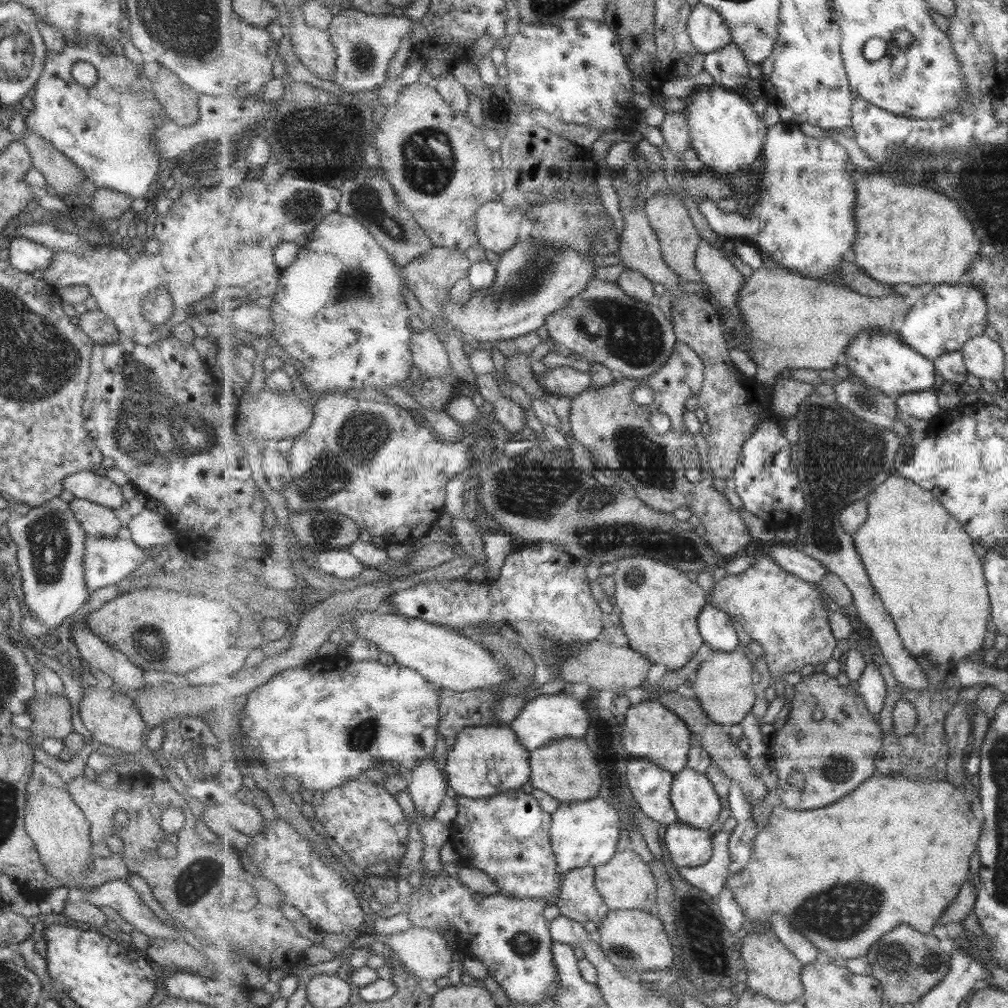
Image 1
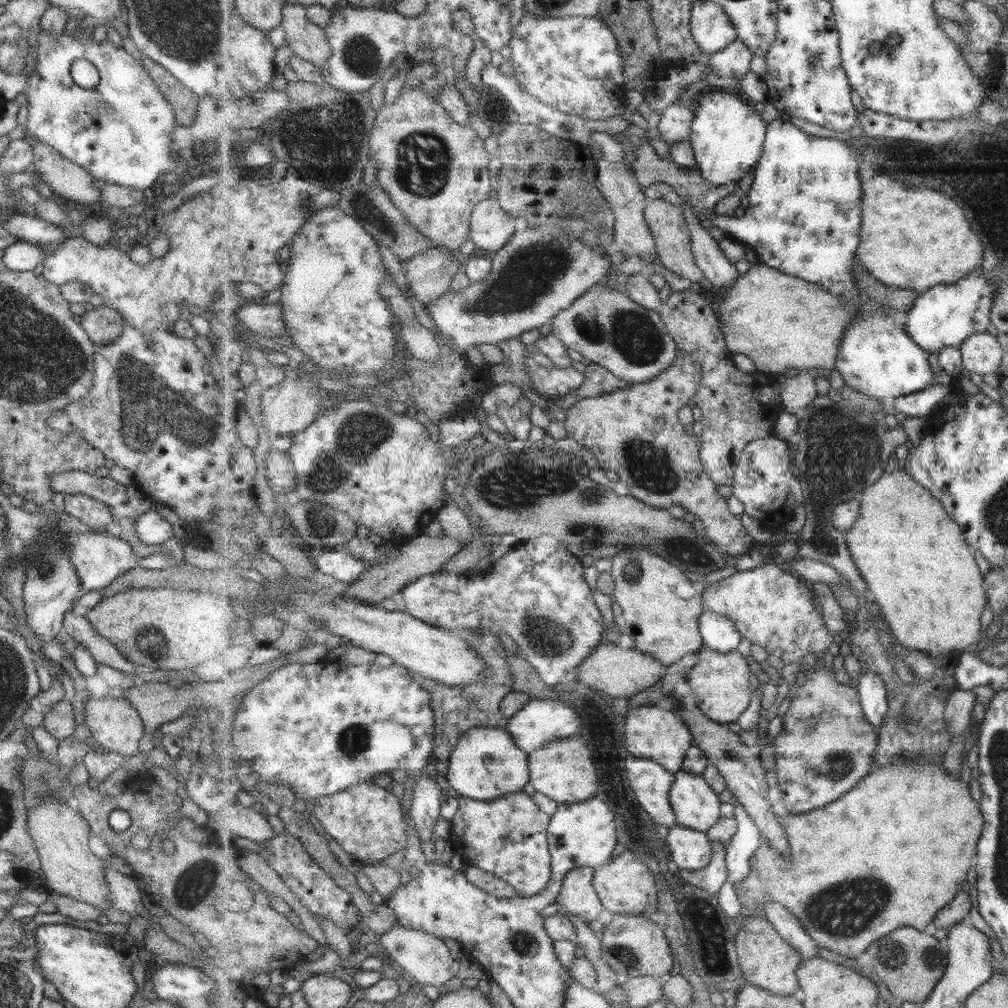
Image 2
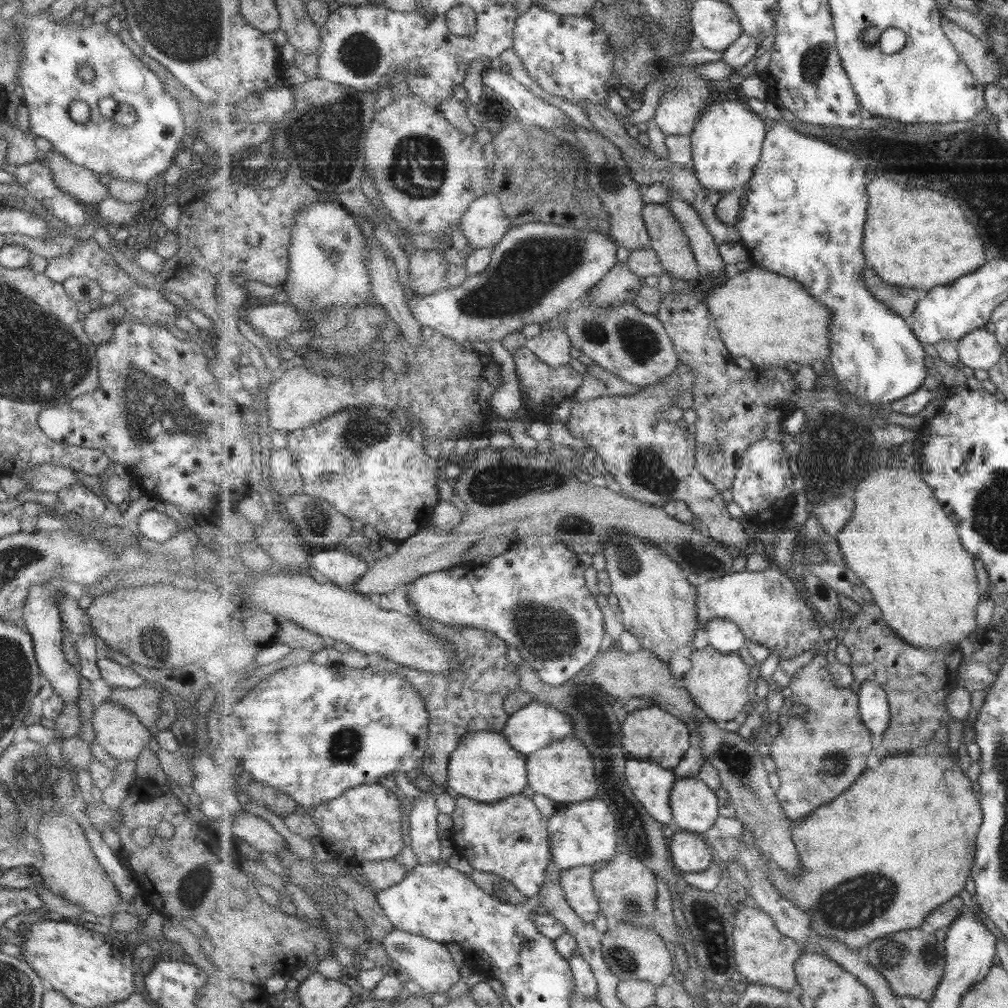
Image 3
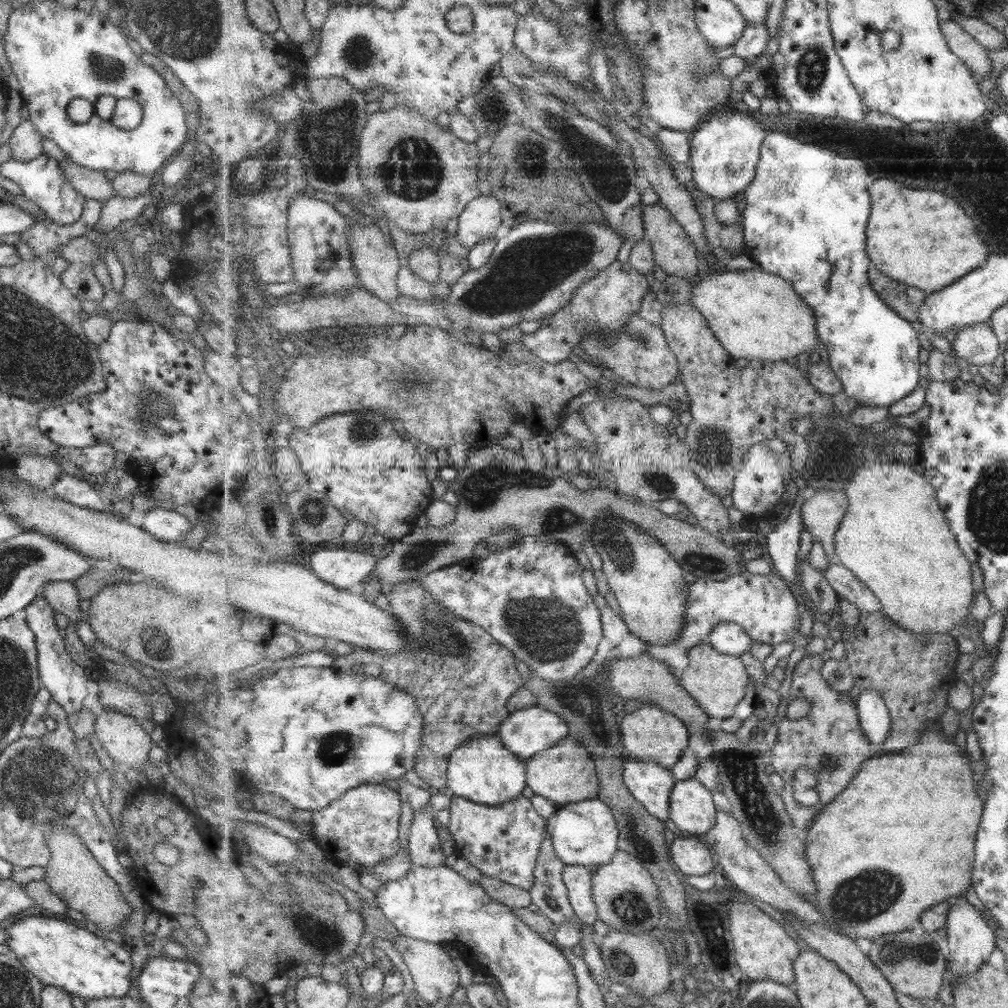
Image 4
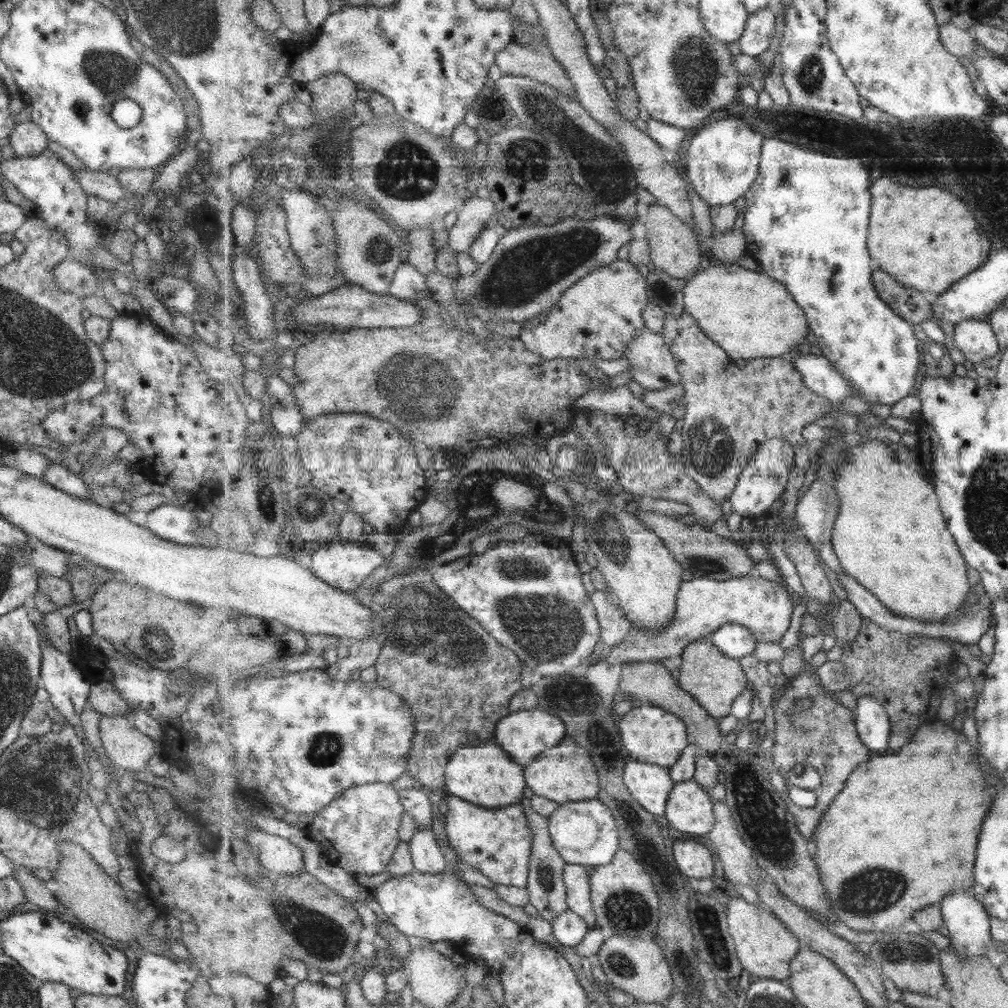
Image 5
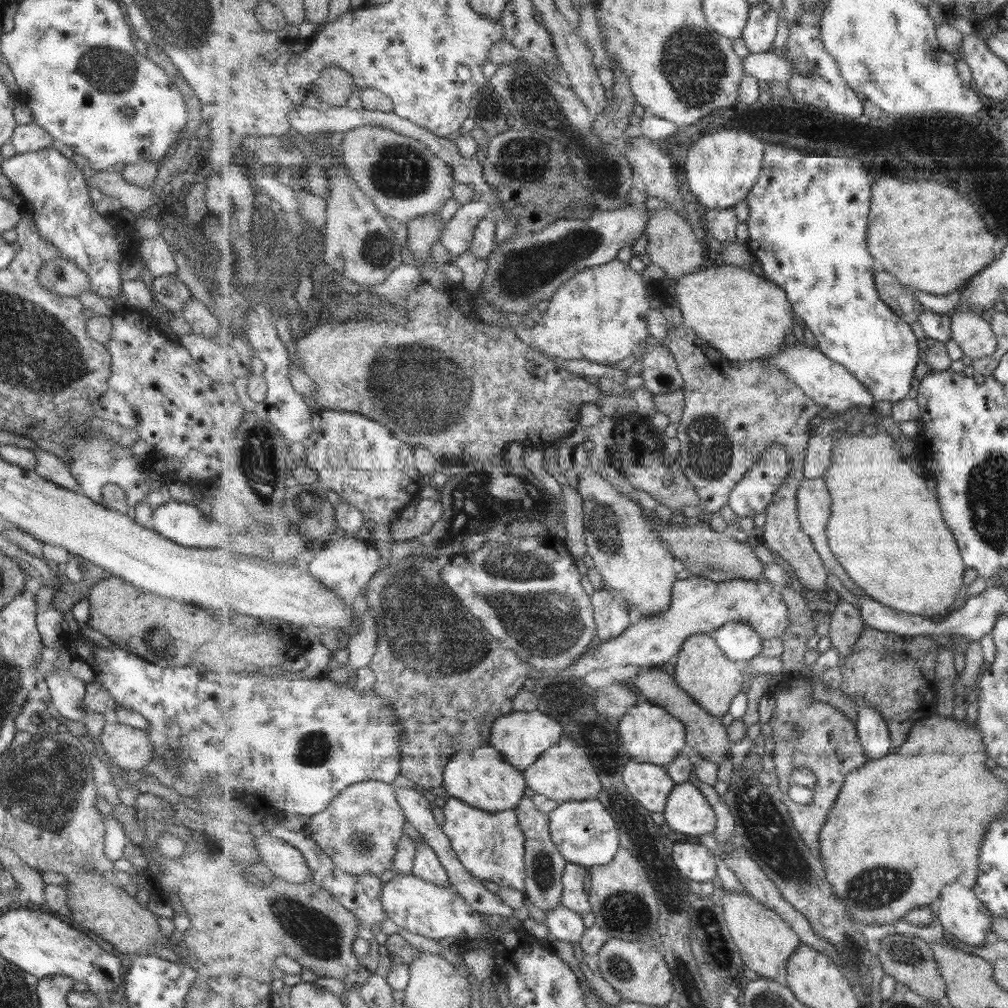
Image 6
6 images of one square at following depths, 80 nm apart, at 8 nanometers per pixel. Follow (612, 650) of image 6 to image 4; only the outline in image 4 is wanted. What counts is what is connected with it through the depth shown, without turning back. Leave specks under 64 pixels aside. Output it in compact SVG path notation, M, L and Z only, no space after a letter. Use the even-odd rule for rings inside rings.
M773 569L771 574L755 574L743 570L725 580L699 579L689 585L690 595L686 602L686 625L674 642L677 648L693 648L709 641L714 628L722 622L736 622L745 628L754 641L773 646L793 639L795 647L809 644L811 635L801 636L802 601L788 582Z

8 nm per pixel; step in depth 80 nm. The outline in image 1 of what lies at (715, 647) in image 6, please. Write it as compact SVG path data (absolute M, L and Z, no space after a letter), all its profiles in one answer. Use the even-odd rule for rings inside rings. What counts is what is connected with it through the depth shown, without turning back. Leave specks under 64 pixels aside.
M741 650L733 652L712 651L711 655L700 663L693 689L703 711L712 721L726 727L739 724L750 714L755 704L755 687L753 684L753 664Z

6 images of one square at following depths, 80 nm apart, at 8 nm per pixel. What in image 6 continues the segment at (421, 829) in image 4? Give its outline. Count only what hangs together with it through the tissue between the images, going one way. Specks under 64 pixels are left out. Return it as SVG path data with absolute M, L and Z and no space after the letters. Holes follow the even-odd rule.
M426 839L416 845L417 852L412 874L439 886L450 886L448 872L439 860L436 850L431 848Z

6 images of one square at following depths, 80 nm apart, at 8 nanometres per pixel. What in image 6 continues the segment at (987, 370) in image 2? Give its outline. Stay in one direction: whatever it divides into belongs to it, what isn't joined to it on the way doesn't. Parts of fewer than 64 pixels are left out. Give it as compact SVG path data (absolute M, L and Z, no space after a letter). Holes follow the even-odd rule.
M961 311L951 316L952 340L971 359L991 356L998 349L992 324L973 311Z

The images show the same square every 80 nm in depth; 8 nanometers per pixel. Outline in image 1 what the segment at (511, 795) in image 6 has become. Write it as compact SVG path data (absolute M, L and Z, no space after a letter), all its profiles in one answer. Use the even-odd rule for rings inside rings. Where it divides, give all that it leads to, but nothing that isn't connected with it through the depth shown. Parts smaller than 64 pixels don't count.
M510 725L468 726L458 733L458 742L446 754L443 770L457 796L487 799L527 784L532 775L529 762L529 750L523 748L519 735Z

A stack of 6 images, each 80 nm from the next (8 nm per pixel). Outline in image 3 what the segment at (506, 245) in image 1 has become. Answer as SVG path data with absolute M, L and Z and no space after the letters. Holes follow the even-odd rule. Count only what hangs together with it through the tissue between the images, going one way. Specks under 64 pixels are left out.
M493 193L473 202L461 226L464 237L468 240L469 250L497 248L511 228L511 219Z

